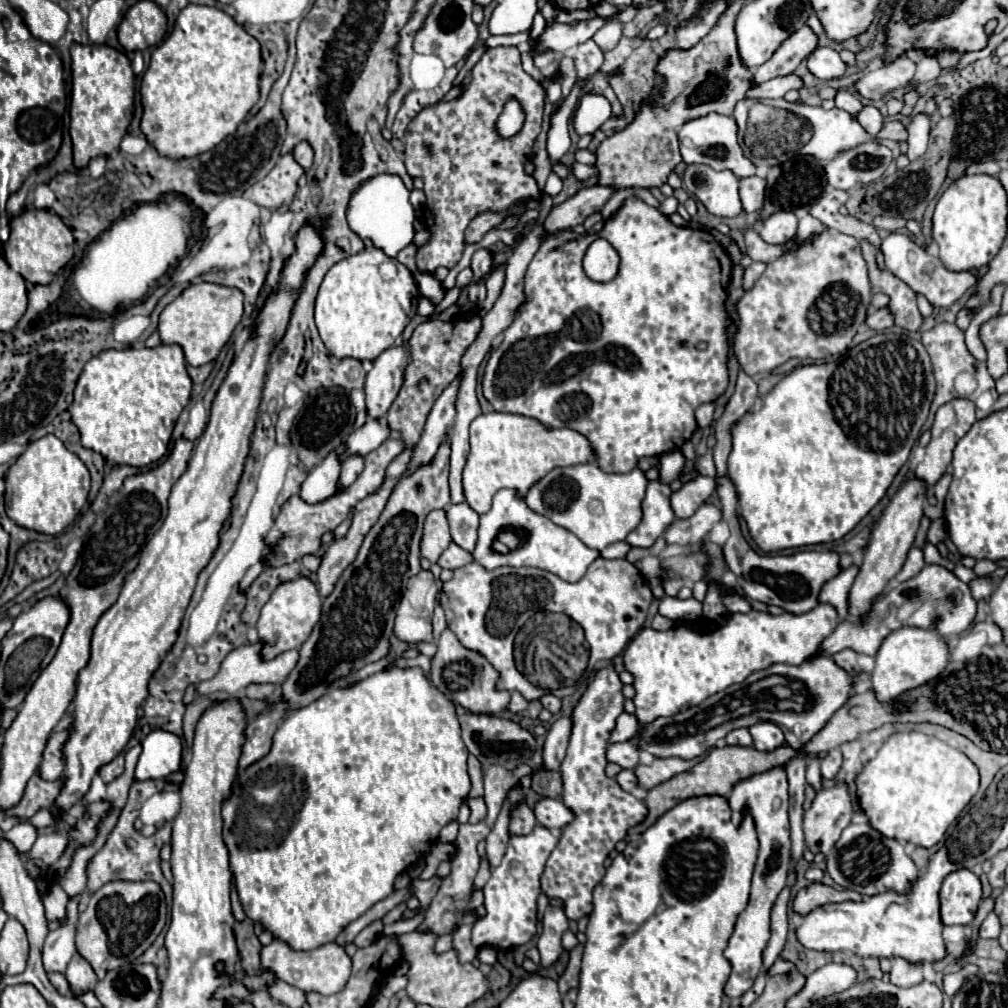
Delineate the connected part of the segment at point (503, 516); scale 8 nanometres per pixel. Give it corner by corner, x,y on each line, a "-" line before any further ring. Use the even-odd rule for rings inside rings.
500,490
494,496
492,508
480,516
478,540
476,548
472,550
474,562
484,566
486,570
496,570
500,566
534,566
540,570
548,570
568,582
578,582
598,556
600,556
598,550
588,548
568,530
554,526
554,522
550,522
546,516
534,514
526,506
524,498
516,498
514,490
-
496,540
508,546
506,554
492,550
492,544

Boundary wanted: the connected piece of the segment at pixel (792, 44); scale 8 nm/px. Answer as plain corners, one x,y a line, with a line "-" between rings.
802,26
800,30
790,34
790,38
786,38
786,42
782,42
782,46
774,52
774,56
768,62
764,62
756,70
752,70
754,84
766,82
766,80
776,78
776,76
792,74
796,70
796,66
816,46
818,46
818,36
812,32
810,26

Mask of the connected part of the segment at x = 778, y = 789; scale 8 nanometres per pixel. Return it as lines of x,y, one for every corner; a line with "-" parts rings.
782,766
770,768
766,772
754,774
746,780
740,780
730,792
730,806
734,812
734,822
740,824
742,820
742,806
746,804
752,812
758,832
758,860
752,876
750,900
744,912
738,914
734,924
734,934
730,936
728,948
724,950
724,958
732,966
732,974
724,986
724,994
730,998
740,998
756,980
762,970
762,950
770,938
770,910
776,902
780,890
786,886
788,868
790,868
790,826
788,826
788,782
786,770

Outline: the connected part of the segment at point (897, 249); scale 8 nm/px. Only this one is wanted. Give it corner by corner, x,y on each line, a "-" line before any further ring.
890,234
888,238
882,240
880,246
882,254
884,254
884,262
888,266
888,270
900,278
902,282
906,282
914,292
924,294
932,306
940,306
940,308
948,308
952,306
956,300
960,300
970,288
976,286
978,276
972,272
950,272
940,258
930,256
924,248
920,248
910,236
906,234

